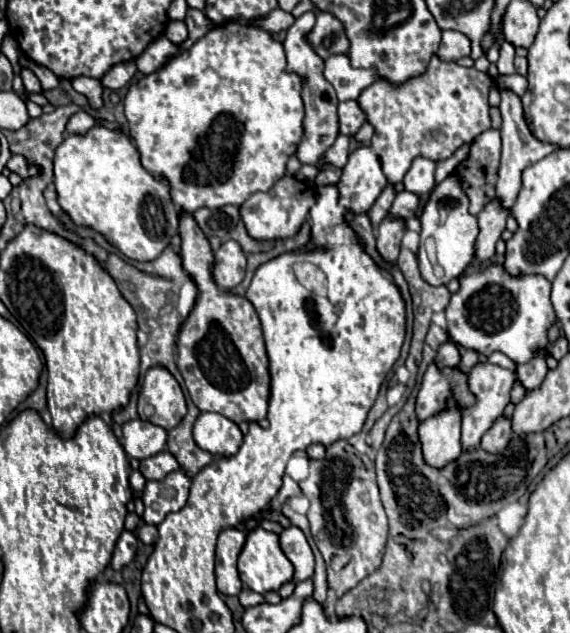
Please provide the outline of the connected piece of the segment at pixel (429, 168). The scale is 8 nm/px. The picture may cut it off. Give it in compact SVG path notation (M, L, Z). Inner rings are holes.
M425 156L415 158L409 172L403 178L405 190L415 192L417 196L431 192L435 186L435 166L437 162L431 158L425 158Z

